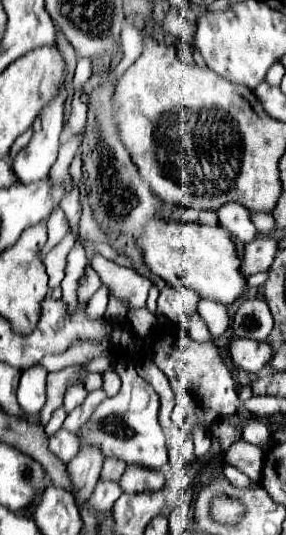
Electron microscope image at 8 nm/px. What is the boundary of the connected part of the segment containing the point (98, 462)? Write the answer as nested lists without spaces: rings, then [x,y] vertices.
[[[83,446],[79,450],[79,454],[67,464],[67,472],[77,490],[77,504],[85,502],[91,496],[91,492],[99,480],[103,462],[105,462],[105,456],[101,456],[99,448]]]

